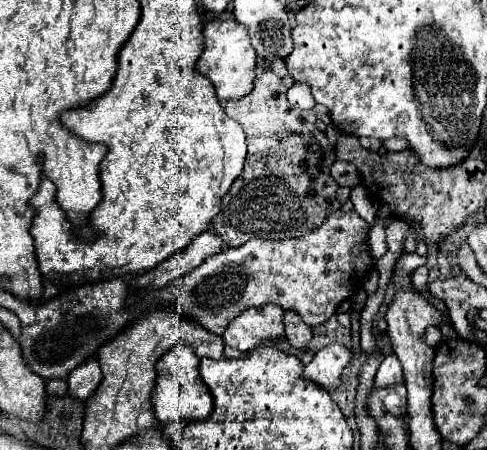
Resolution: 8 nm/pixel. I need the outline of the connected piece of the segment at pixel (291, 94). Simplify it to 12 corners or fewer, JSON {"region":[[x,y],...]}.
{"region":[[294,84],[288,100],[298,108],[312,108],[314,100],[306,86]]}

